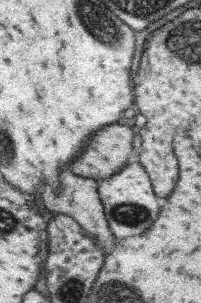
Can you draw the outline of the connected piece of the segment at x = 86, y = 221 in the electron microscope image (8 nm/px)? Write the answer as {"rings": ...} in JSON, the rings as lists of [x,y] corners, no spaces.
{"rings":[[[69,168],[61,172],[61,193],[57,193],[52,185],[45,184],[41,191],[42,202],[51,215],[57,213],[73,216],[85,230],[85,235],[90,235],[97,240],[97,243],[105,250],[105,254],[112,251],[116,246],[116,236],[110,228],[109,217],[105,213],[105,204],[102,202],[99,192],[100,181],[91,178],[82,178],[73,173]]]}

